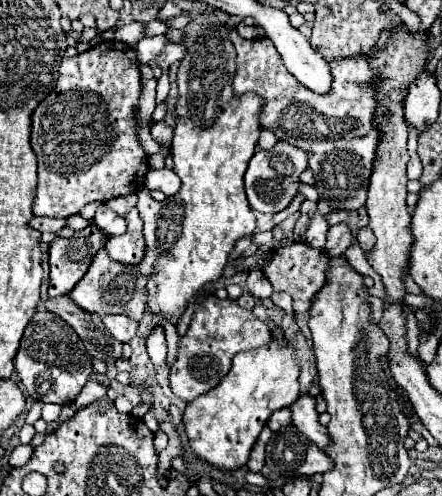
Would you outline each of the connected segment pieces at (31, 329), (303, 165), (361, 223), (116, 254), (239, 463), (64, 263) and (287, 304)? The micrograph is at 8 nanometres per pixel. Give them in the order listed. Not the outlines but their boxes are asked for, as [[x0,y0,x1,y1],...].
[[15,311,93,403],[245,141,307,215],[325,207,369,238],[105,207,145,263],[183,337,301,469],[49,225,109,297],[270,292,293,314]]

